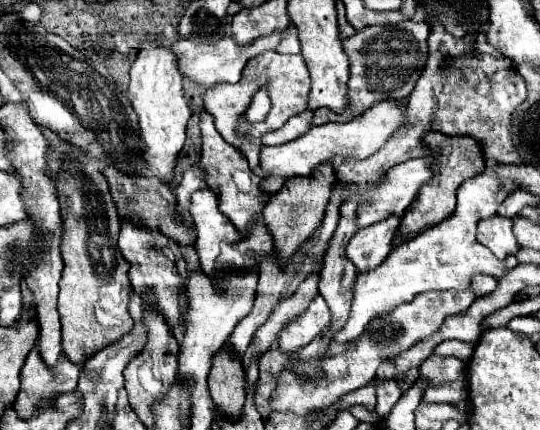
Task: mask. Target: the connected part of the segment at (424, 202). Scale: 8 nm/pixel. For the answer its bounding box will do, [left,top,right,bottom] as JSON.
[400,133,486,235]

